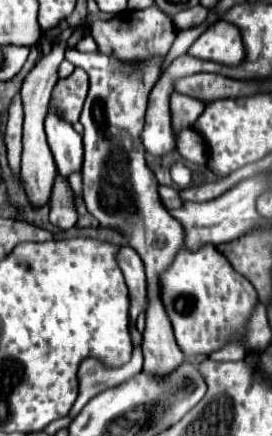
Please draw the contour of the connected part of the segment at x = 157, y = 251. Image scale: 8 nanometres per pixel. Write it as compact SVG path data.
M67 47L67 51L65 51L65 59L71 61L75 67L85 69L85 71L89 73L89 81L91 81L91 85L89 85L89 95L87 95L85 105L83 105L83 111L81 111L81 125L85 127L85 133L83 133L83 145L85 145L85 163L83 163L83 201L85 201L89 213L101 223L101 227L107 227L107 229L111 229L111 231L121 233L121 235L127 239L127 243L129 243L129 245L139 253L139 257L143 259L145 273L147 273L147 313L145 313L147 319L145 319L145 331L143 331L143 357L145 357L145 365L143 365L143 369L145 369L147 373L153 373L153 375L167 375L167 373L171 373L173 369L177 369L177 367L183 363L185 355L181 353L181 349L179 349L179 345L177 345L177 341L175 341L175 337L173 337L171 321L169 321L169 317L167 317L167 311L163 309L163 303L159 301L159 275L173 263L173 259L175 259L179 247L183 245L183 227L181 227L181 223L179 223L177 219L173 219L173 217L169 215L169 211L163 207L161 197L159 197L159 191L157 191L157 189L159 189L159 183L157 183L153 171L147 167L147 161L145 161L145 147L143 147L143 143L141 143L141 131L143 131L143 125L145 125L147 97L149 97L149 91L153 89L153 85L157 83L159 67L161 67L161 63L163 63L163 57L155 57L155 59L145 61L145 63L121 63L119 59L109 57L109 55L103 55L103 53L99 53L99 51L95 51L95 53L81 53L81 51L77 51L77 49Z

